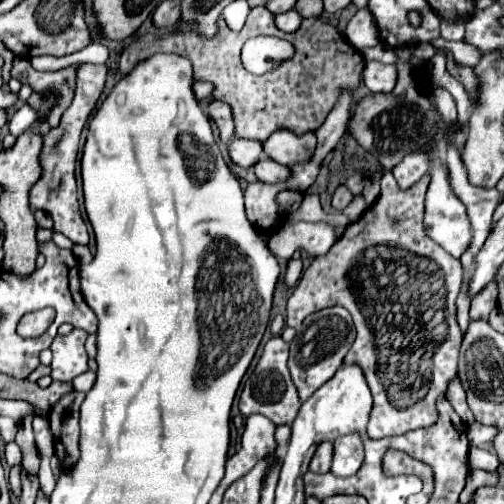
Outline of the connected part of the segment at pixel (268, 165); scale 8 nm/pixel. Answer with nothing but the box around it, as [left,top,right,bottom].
[254,159,290,183]

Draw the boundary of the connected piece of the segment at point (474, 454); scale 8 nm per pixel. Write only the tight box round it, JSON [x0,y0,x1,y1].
[470,447,500,471]

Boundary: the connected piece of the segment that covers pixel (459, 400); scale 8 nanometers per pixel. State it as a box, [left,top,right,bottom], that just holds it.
[446,377,474,425]

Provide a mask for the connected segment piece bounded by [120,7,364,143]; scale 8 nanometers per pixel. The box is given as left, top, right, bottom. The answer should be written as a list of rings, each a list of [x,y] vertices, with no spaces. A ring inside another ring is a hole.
[[[254,7],[248,15],[248,21],[242,31],[230,31],[224,21],[218,21],[218,33],[214,37],[202,37],[194,33],[194,29],[174,29],[164,31],[158,35],[138,35],[120,57],[120,71],[128,73],[132,65],[136,65],[140,59],[146,59],[154,53],[178,53],[182,57],[188,57],[194,67],[194,77],[198,81],[210,81],[216,85],[214,97],[218,101],[224,101],[232,107],[234,123],[236,123],[236,137],[254,139],[254,141],[266,141],[270,133],[278,129],[290,129],[292,133],[312,133],[316,131],[326,115],[330,113],[332,105],[338,99],[338,93],[342,89],[356,89],[360,85],[364,59],[358,49],[354,49],[336,27],[322,23],[320,19],[304,19],[300,29],[294,33],[282,33],[274,25],[274,13],[270,13],[266,7]],[[256,35],[272,35],[282,37],[290,41],[296,49],[292,59],[282,61],[276,69],[264,73],[264,75],[252,75],[244,69],[240,61],[240,49],[242,43],[246,43],[250,37]]]

